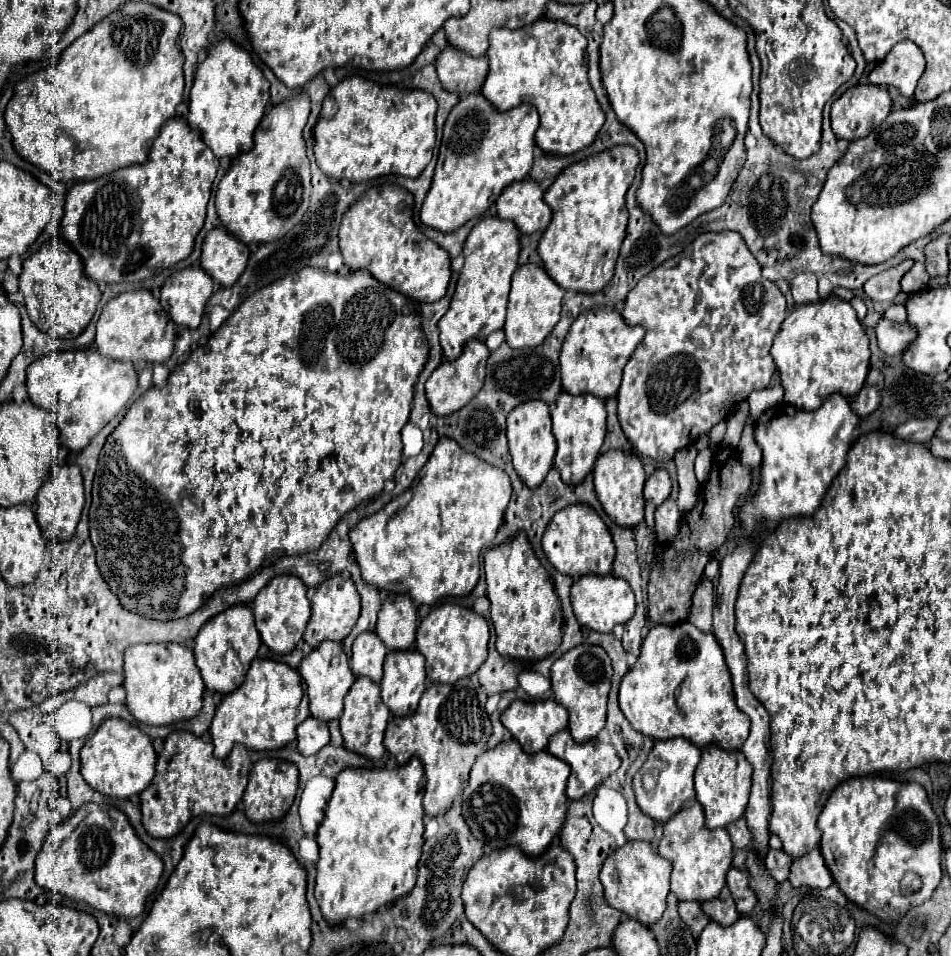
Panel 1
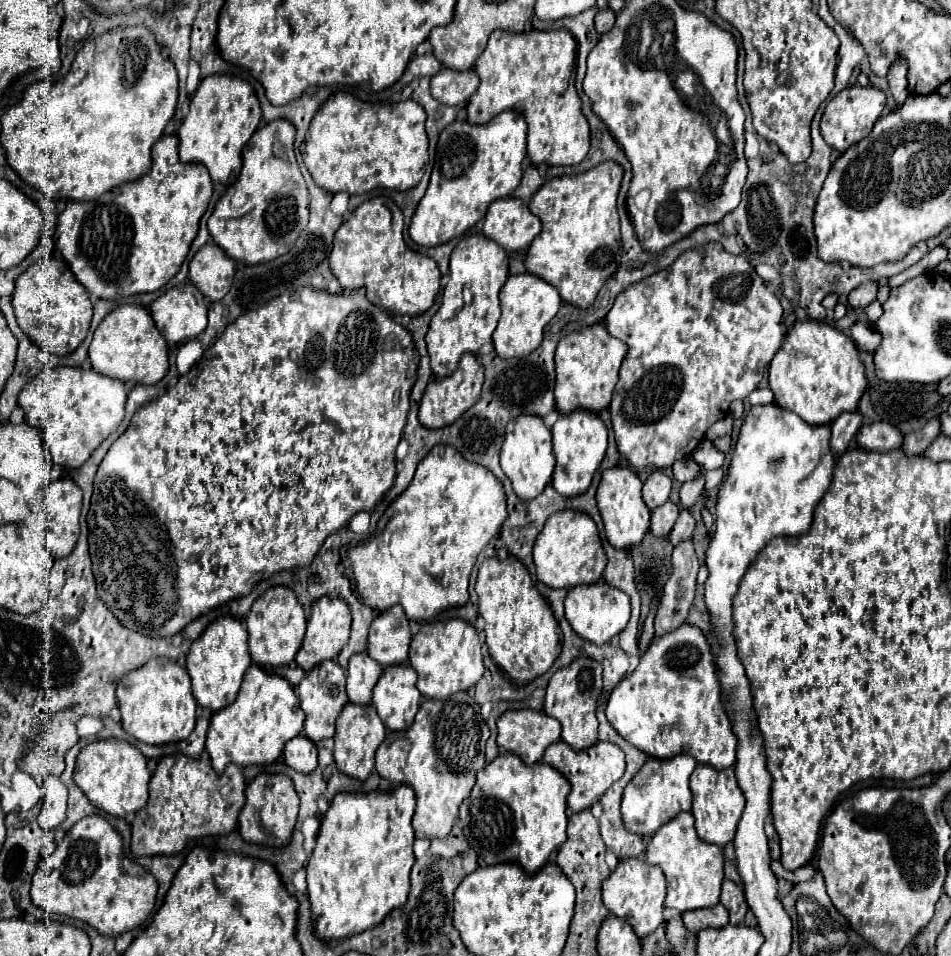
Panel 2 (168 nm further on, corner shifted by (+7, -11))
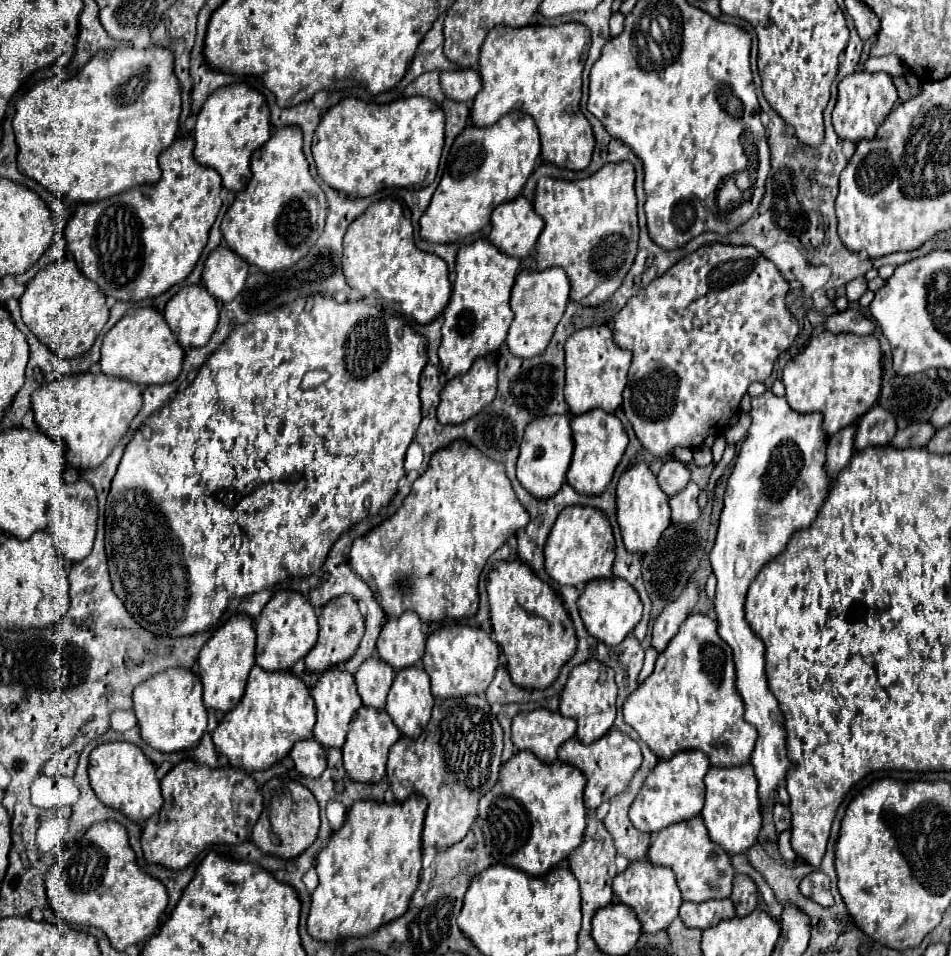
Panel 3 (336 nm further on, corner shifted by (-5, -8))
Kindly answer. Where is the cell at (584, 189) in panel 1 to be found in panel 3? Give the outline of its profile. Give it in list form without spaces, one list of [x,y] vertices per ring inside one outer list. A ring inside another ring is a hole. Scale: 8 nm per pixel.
[[[626,163],[606,165],[594,175],[580,181],[562,181],[554,177],[540,177],[534,195],[534,211],[544,219],[544,229],[536,243],[538,269],[562,267],[570,281],[570,299],[594,307],[604,303],[622,285],[622,279],[632,267],[638,249],[638,215],[636,215],[636,191],[634,169]]]

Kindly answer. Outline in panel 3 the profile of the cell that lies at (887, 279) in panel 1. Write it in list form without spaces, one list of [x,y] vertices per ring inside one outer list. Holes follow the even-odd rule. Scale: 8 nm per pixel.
[[[856,277],[856,279],[848,281],[846,283],[846,297],[848,297],[848,301],[858,301],[864,295],[866,289],[868,289],[866,287],[866,277]]]

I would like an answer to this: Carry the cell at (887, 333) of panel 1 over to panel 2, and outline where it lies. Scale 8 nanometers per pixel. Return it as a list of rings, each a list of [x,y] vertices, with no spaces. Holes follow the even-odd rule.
[[[866,322],[854,324],[854,326],[850,328],[850,334],[852,334],[852,338],[854,338],[854,342],[856,342],[858,346],[866,348],[866,350],[872,352],[872,354],[874,354],[876,348],[882,344],[880,332],[876,332],[874,326],[872,326],[872,324],[866,324]]]

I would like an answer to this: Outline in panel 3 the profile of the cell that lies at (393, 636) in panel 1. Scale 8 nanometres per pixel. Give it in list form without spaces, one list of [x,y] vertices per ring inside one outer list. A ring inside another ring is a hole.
[[[404,613],[402,617],[388,619],[378,637],[378,659],[388,663],[394,671],[406,669],[418,663],[424,655],[426,633],[416,613]]]

